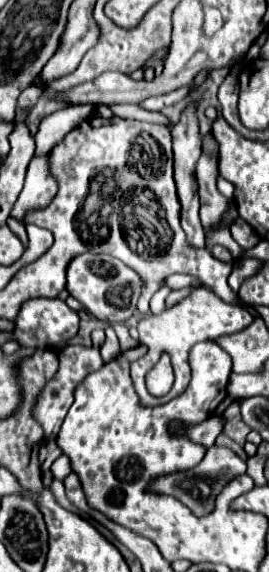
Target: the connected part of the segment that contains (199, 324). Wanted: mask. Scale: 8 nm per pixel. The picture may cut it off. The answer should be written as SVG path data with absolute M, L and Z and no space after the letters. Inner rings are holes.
M201 287L201 289L195 289L191 291L189 297L185 297L183 301L179 301L175 307L159 313L159 315L147 315L139 321L137 329L139 329L139 343L147 345L149 351L147 355L143 355L141 359L137 359L133 365L131 365L131 377L133 377L133 383L135 383L135 389L141 397L141 403L143 405L163 405L167 401L171 401L175 395L181 395L187 388L187 385L191 379L191 370L188 363L189 349L203 341L203 339L211 339L215 341L217 337L221 337L225 334L241 331L249 323L253 321L253 315L243 309L243 307L237 307L233 303L225 303L223 299L219 299L209 287ZM167 353L171 357L171 365L173 373L175 373L175 381L173 381L173 387L167 395L163 397L153 397L147 387L145 387L145 375L147 371L159 361L159 357Z

